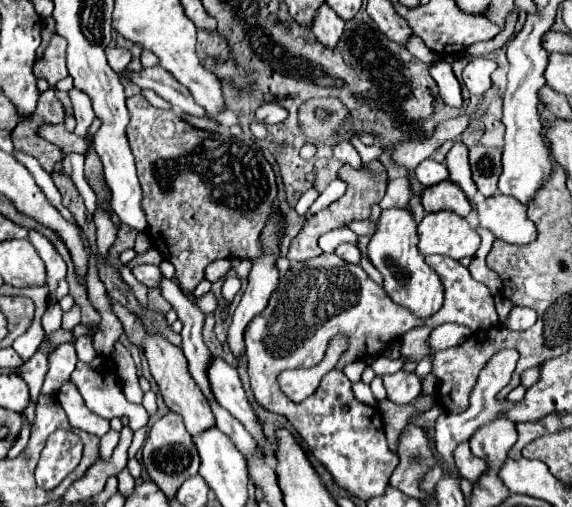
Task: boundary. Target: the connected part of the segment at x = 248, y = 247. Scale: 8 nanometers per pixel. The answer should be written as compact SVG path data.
M141 94L137 96L131 96L127 98L127 110L129 110L129 126L127 126L127 140L129 140L129 146L131 146L131 152L135 156L135 166L137 166L137 176L139 176L139 184L143 188L143 212L147 216L147 232L151 236L151 242L153 246L175 266L175 272L177 272L177 278L181 282L181 290L183 292L193 292L195 286L203 280L203 274L205 274L205 268L207 264L211 264L213 260L217 258L255 258L261 254L261 244L259 244L259 234L267 222L267 216L271 212L271 200L277 198L277 184L275 184L275 174L273 174L273 168L271 164L265 160L261 148L251 140L251 138L235 138L231 134L221 134L221 132L211 132L211 130L199 130L195 126L191 126L183 116L175 114L173 110L161 110L161 108L155 108L151 106Z

